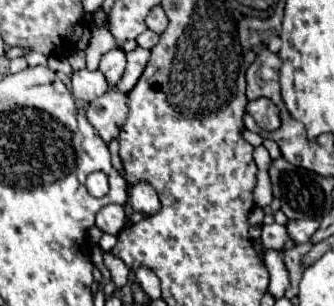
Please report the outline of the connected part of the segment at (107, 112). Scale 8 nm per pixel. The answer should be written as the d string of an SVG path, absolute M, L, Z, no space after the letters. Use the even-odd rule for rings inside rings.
M108 90L88 104L86 120L96 128L100 138L110 144L118 138L118 132L126 122L126 96L116 90Z

